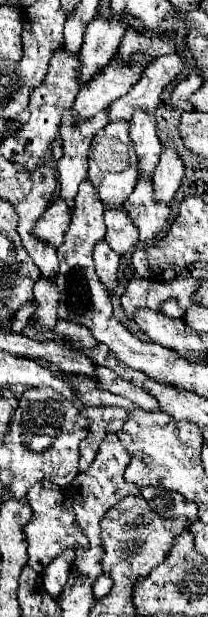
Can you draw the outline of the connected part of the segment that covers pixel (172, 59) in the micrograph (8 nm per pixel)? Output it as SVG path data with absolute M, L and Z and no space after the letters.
M178 53L154 59L142 71L142 77L132 87L132 91L126 93L124 97L116 99L108 107L108 121L124 119L124 121L130 123L132 121L132 113L138 111L138 109L142 109L146 113L154 113L158 103L160 103L162 89L166 85L170 85L180 75L182 69L184 69L184 65L182 65L182 59L180 59Z

